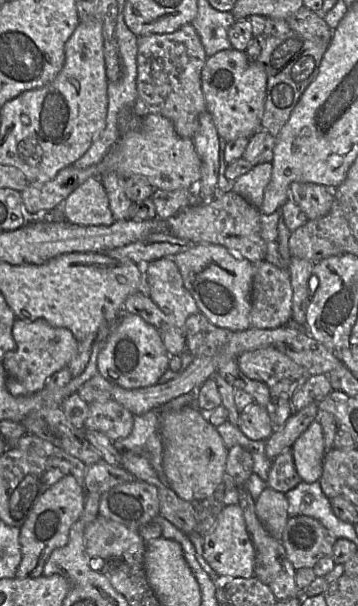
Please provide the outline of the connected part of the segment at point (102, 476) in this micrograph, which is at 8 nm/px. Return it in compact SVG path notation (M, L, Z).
M101 459L96 464L86 465L85 493L98 492L103 494L118 485L135 480L135 476L123 467L112 466Z

